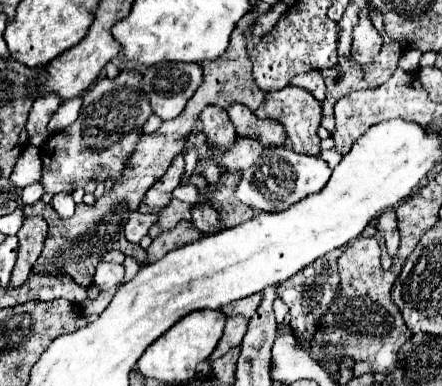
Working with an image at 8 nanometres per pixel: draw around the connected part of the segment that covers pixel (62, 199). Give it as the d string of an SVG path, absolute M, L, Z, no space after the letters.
M55 194L51 200L51 206L59 218L69 218L75 212L75 202L73 202L71 194Z

